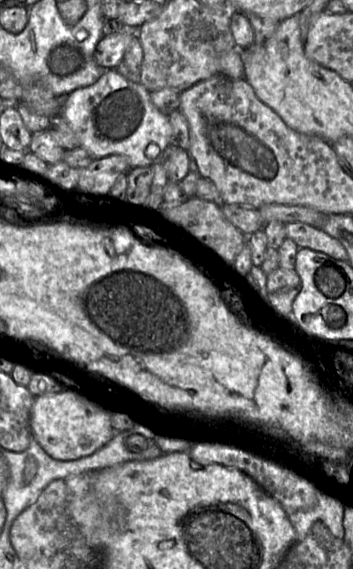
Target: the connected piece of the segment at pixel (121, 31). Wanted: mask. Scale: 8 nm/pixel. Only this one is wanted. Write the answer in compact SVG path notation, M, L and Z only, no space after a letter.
M120 27L103 36L94 52L96 63L107 70L115 69L123 61L125 51L136 31L136 28Z

